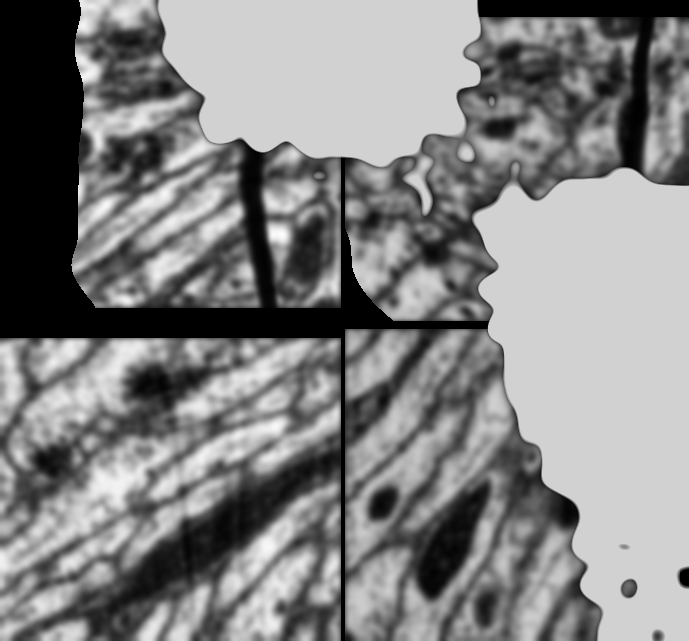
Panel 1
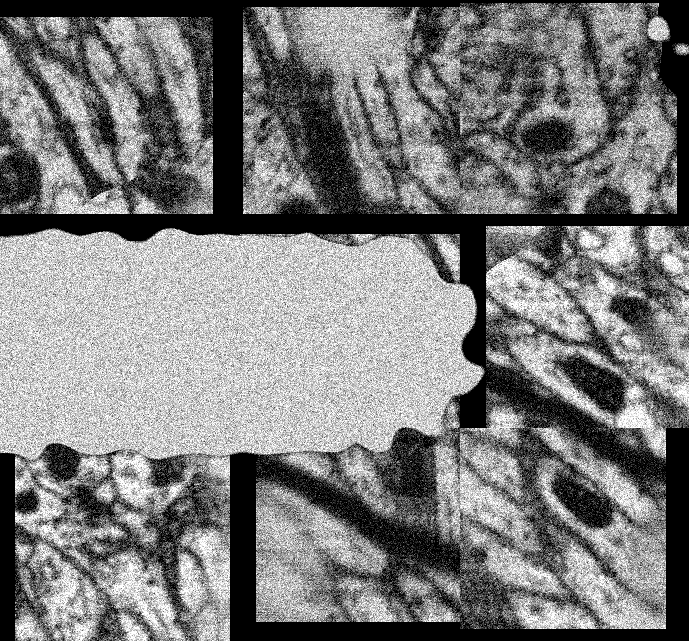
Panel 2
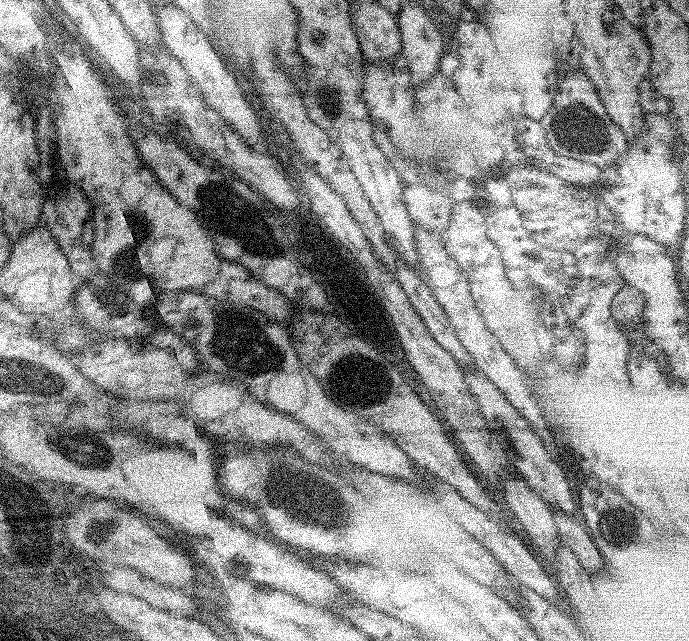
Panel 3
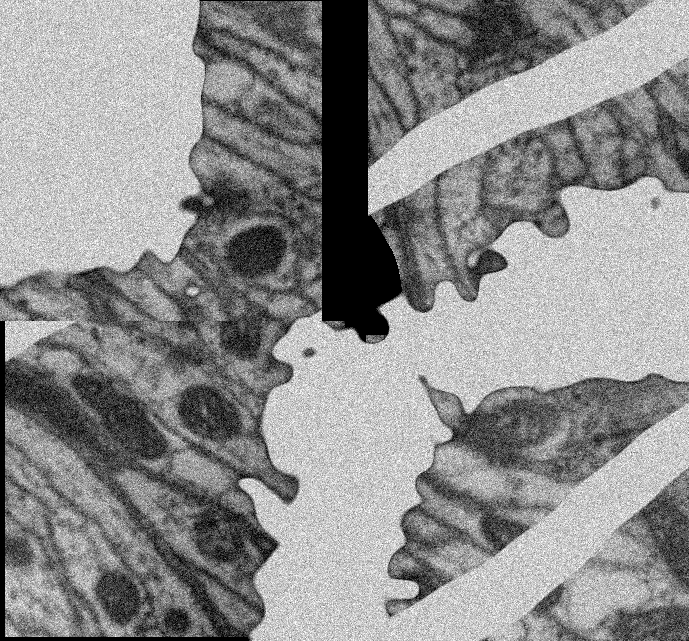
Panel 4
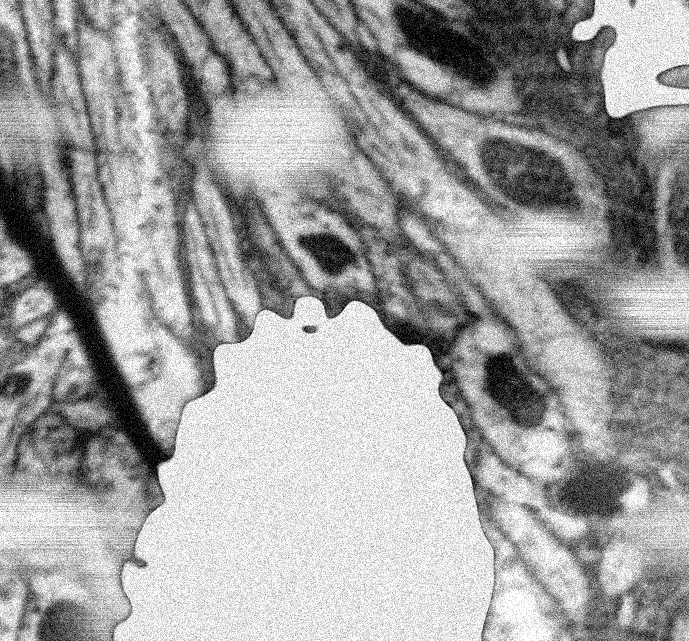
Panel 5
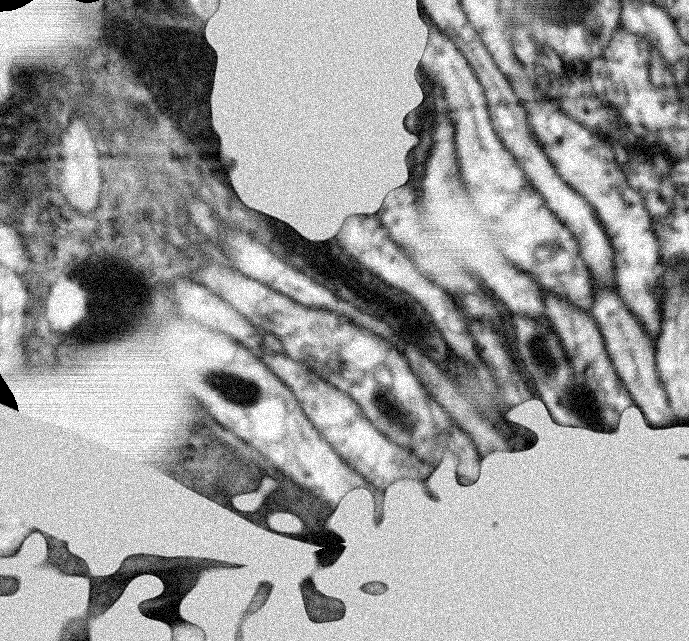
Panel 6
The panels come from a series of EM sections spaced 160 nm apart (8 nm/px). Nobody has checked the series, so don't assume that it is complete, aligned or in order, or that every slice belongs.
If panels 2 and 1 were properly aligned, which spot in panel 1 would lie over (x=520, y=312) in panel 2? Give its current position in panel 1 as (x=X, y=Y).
(x=398, y=598)

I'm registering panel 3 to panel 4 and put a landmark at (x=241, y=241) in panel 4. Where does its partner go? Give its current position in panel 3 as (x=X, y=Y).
(x=374, y=391)

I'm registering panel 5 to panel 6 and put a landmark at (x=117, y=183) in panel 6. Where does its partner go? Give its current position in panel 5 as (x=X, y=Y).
(x=570, y=600)

